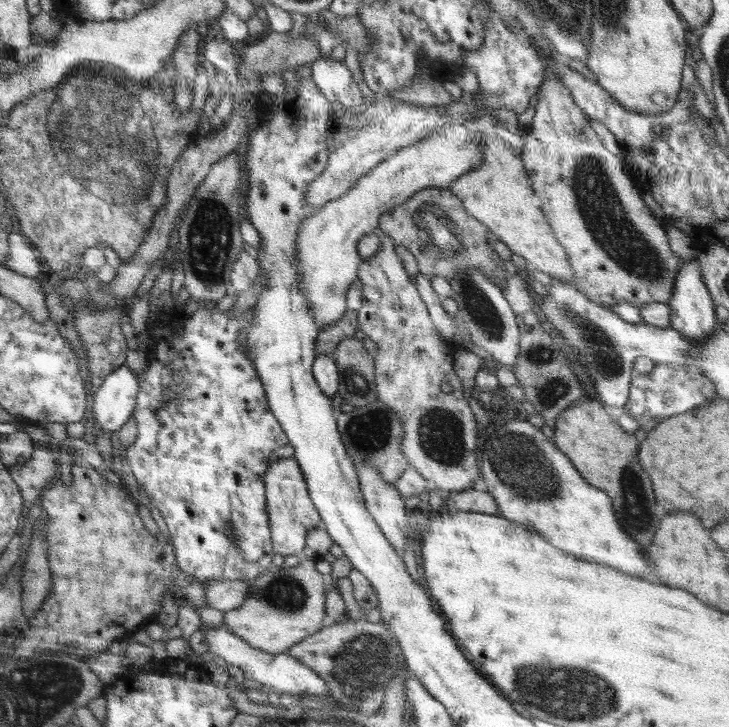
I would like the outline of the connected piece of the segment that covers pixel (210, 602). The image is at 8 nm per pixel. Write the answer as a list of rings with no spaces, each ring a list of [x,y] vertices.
[[[212,581],[205,586],[207,606],[222,612],[229,612],[244,605],[250,581]]]

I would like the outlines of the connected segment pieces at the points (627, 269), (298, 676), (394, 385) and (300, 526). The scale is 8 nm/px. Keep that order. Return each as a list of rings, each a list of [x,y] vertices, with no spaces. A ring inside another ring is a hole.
[[[549,62],[546,63],[548,63],[548,71],[550,71],[550,74],[546,74],[544,83],[539,88],[540,101],[535,107],[536,114],[534,114],[532,130],[530,130],[530,133],[523,138],[524,146],[521,148],[519,157],[523,161],[526,171],[529,173],[529,182],[535,192],[537,203],[540,206],[542,213],[544,213],[546,220],[550,223],[558,243],[566,249],[569,265],[572,267],[572,271],[574,271],[573,285],[578,291],[583,292],[588,299],[595,303],[605,304],[606,306],[618,304],[623,300],[638,308],[652,302],[668,303],[670,296],[672,296],[672,290],[674,290],[676,274],[678,274],[678,270],[680,270],[683,261],[672,252],[664,228],[661,223],[653,217],[653,214],[650,209],[648,209],[648,206],[646,206],[646,203],[644,203],[642,198],[638,195],[638,190],[636,190],[625,171],[624,161],[603,146],[600,138],[592,129],[588,116],[574,103],[568,88],[566,88],[560,80],[556,80],[556,78],[552,76],[552,68],[550,68]]]
[[[202,624],[199,630],[203,630],[204,641],[208,643],[210,652],[224,658],[228,665],[238,666],[254,684],[261,683],[266,689],[271,687],[278,692],[292,694],[294,698],[301,696],[302,693],[330,695],[330,692],[326,692],[330,690],[330,686],[294,656],[288,656],[286,653],[268,653],[253,648],[242,638],[235,636],[227,626],[212,628]]]
[[[376,229],[374,232],[379,239],[379,249],[376,254],[369,256],[368,258],[360,261],[360,266],[358,267],[358,280],[362,283],[362,304],[358,311],[358,322],[359,329],[368,335],[378,347],[378,355],[375,357],[375,378],[374,385],[376,386],[377,400],[381,403],[386,404],[386,406],[393,409],[396,412],[398,418],[402,420],[402,430],[404,430],[404,437],[402,437],[402,452],[404,458],[408,460],[408,464],[412,465],[426,480],[432,481],[434,486],[440,489],[444,494],[453,491],[465,491],[472,488],[477,488],[481,486],[481,475],[480,469],[477,466],[477,454],[476,446],[480,442],[478,435],[478,428],[476,428],[476,419],[474,418],[473,412],[468,404],[468,400],[464,397],[464,388],[460,378],[455,374],[453,368],[454,355],[457,350],[457,345],[455,343],[448,344],[443,341],[442,336],[436,330],[432,319],[430,318],[428,309],[420,295],[418,294],[416,285],[413,278],[404,269],[404,263],[398,255],[396,255],[394,240],[390,239],[390,236],[383,234],[380,229]],[[442,382],[447,382],[452,385],[452,391],[445,393],[441,389]]]
[[[294,457],[284,458],[270,464],[264,482],[273,550],[275,554],[284,557],[299,556],[305,546],[308,532],[314,528],[325,529],[325,525],[310,498],[297,460]]]

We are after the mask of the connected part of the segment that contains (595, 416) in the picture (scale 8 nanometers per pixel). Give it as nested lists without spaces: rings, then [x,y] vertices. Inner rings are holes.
[[[586,401],[570,406],[556,417],[552,441],[560,452],[564,452],[572,460],[574,468],[584,480],[603,490],[612,499],[618,523],[628,536],[640,544],[640,548],[650,546],[661,522],[654,506],[652,484],[639,462],[640,442],[634,434],[626,433],[620,427],[616,413],[598,401]]]

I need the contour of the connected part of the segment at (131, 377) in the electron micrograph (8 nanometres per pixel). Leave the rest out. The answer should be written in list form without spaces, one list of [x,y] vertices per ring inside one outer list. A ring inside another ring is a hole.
[[[122,365],[113,370],[96,388],[92,402],[94,430],[112,434],[133,416],[138,396],[138,381],[133,370]]]

